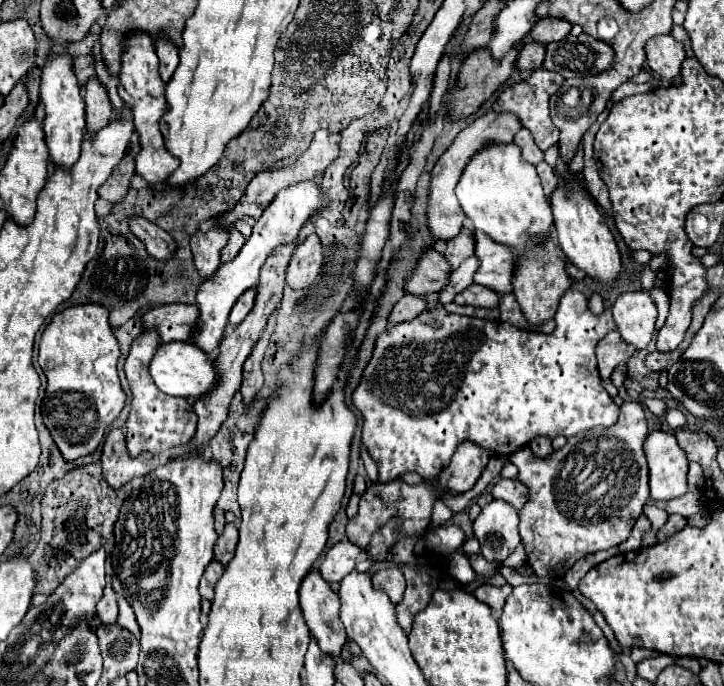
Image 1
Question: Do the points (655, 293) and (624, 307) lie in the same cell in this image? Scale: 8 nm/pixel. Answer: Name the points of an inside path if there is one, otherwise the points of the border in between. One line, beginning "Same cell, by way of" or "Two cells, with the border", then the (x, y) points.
Two cells, with the border (649, 291), (651, 299), (653, 299), (653, 302), (657, 307), (658, 313), (657, 320), (655, 322), (655, 330)

